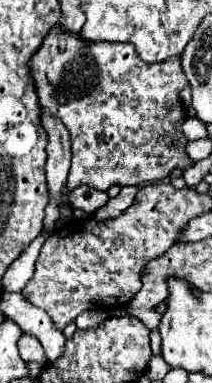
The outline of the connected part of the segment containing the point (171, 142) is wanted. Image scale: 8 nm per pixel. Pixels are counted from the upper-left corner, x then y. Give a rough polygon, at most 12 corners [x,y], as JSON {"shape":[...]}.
{"shape":[[81,44],[31,56],[71,134],[69,192],[155,182],[183,148],[181,58]]}

